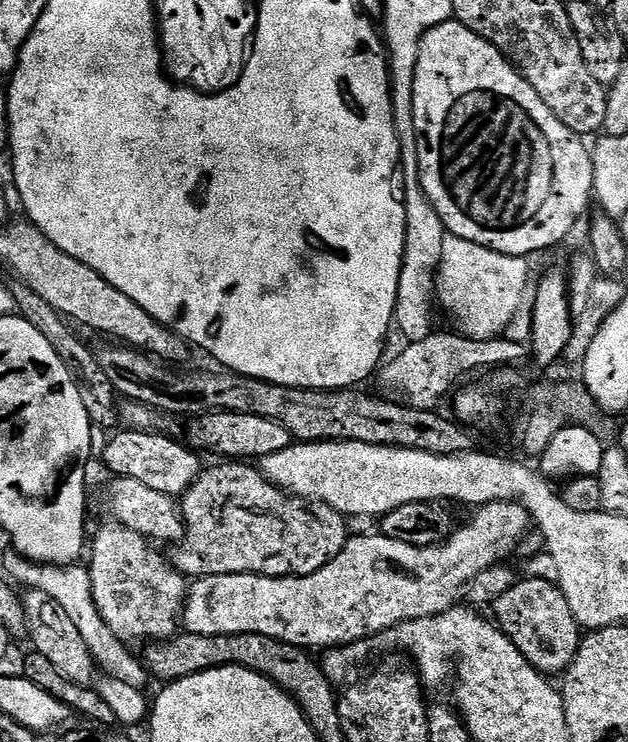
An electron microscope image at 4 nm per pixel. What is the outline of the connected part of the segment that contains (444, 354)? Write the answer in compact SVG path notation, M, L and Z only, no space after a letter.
M450 331L433 332L420 342L407 343L404 350L394 359L391 358L381 367L383 382L392 390L401 394L399 396L409 408L426 409L435 411L441 406L442 400L453 391L452 386L459 380L464 372L472 372L478 368L504 368L514 366L516 362L525 360L529 357L530 348L527 343L516 343L507 336L496 337L488 340L474 340L467 336L461 336L460 333Z

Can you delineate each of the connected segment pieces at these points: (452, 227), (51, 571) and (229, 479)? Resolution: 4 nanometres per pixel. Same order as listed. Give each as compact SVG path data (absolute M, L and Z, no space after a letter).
M454 18L431 28L422 38L418 54L412 105L414 128L419 135L417 156L420 159L420 186L434 210L441 216L447 235L466 238L466 242L478 242L478 246L486 246L502 254L532 258L535 252L544 252L547 248L562 243L575 230L576 223L583 218L584 211L588 208L588 200L590 204L594 196L594 166L589 145L584 145L587 143L556 117L554 110L550 110L550 106L546 106L546 102L538 98L538 90L534 90L534 86L526 82L523 74L493 44L486 42L486 38L474 34L474 30L462 26Z
M8 550L4 556L4 568L9 572L7 575L17 585L25 584L23 586L25 589L37 588L50 594L50 598L54 598L54 602L58 602L58 606L62 606L62 610L66 610L66 615L74 621L78 634L82 634L82 642L86 642L86 650L90 650L90 654L96 660L97 669L104 676L118 678L120 682L127 682L135 688L147 689L149 687L150 673L142 663L141 657L137 653L135 656L128 649L131 647L126 641L118 638L118 634L114 634L114 630L110 630L110 626L106 626L106 618L102 618L102 614L98 614L98 606L94 602L94 590L87 567L81 566L79 563L63 566L38 564L35 560L28 560L18 551Z
M220 462L217 468L205 467L199 478L192 483L191 488L184 493L182 497L184 539L171 549L170 559L175 568L185 578L203 578L206 576L221 576L222 574L238 574L239 572L252 572L255 576L305 576L306 574L314 574L314 570L322 570L322 566L326 566L332 561L344 549L345 542L350 539L350 531L348 532L349 521L341 516L339 512L335 512L333 508L325 504L313 503L309 507L299 496L294 496L291 492L285 492L283 488L272 484L264 477L259 467L252 465L251 468L250 465L251 463L248 462Z

